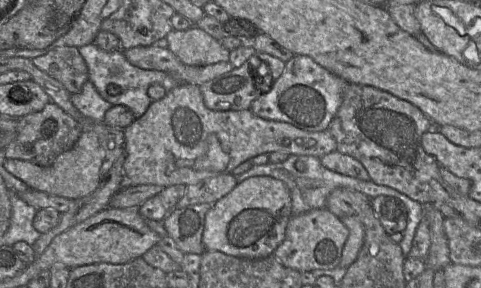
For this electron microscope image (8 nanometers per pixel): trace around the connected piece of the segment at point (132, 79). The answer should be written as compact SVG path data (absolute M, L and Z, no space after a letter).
M94 43L77 48L86 61L89 81L95 86L100 96L113 106L128 107L136 118L144 115L153 101L147 93L150 85L154 83L160 84L167 92L183 83L174 79L170 73L160 70L145 70L132 65L126 59L123 49L105 51Z

